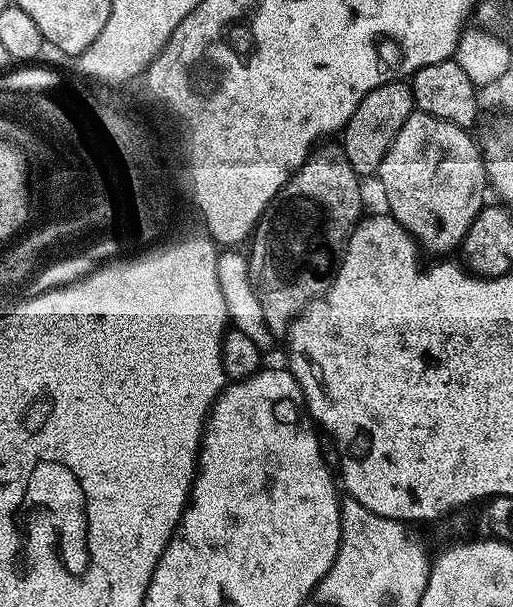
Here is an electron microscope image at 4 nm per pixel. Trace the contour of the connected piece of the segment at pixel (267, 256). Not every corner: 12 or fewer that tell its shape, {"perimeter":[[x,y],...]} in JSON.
{"perimeter":[[343,144],[309,153],[250,238],[276,339],[331,285],[362,217]]}

